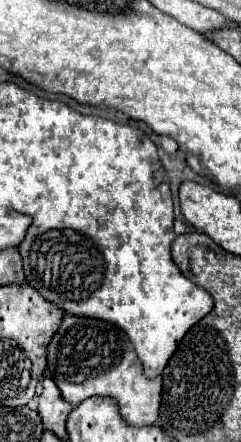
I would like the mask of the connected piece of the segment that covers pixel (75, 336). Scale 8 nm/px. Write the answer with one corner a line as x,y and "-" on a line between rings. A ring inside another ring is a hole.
67,314
49,344
47,374
55,380
67,402
77,404
89,396
111,396
119,402
123,418
133,426
149,426
159,418
161,376
147,378
129,336
105,320

